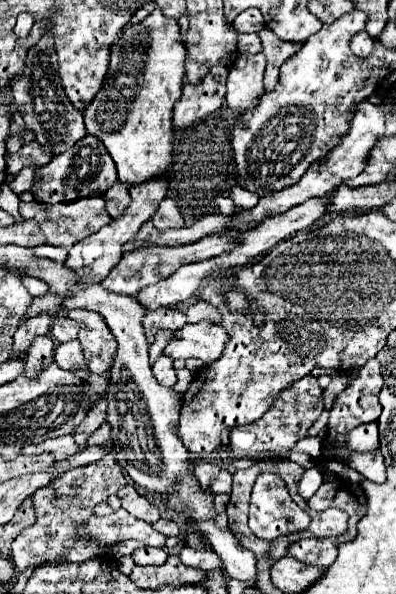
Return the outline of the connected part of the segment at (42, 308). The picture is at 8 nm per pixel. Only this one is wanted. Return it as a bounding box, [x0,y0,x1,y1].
[25,291,63,317]

